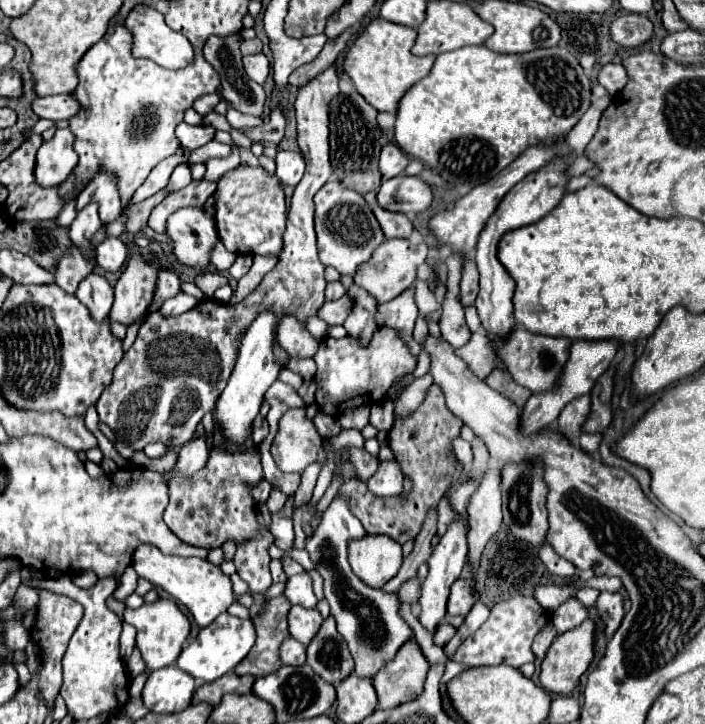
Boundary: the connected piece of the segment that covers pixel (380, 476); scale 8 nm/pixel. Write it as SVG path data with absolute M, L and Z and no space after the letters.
M395 461L381 463L377 473L367 481L367 487L373 495L385 499L385 497L397 497L403 487L403 475L401 467Z

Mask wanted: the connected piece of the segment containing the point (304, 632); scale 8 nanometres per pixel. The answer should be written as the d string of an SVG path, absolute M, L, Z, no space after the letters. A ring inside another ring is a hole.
M293 605L289 611L289 633L303 643L305 647L309 641L319 633L323 625L323 617L317 609L301 609L299 605Z

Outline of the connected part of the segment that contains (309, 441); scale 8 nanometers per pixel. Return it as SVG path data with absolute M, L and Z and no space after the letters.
M291 409L279 421L279 431L271 445L271 455L281 471L303 473L311 463L327 463L325 439L303 411Z

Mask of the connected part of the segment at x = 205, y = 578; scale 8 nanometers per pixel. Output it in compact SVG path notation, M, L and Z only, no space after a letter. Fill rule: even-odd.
M139 545L133 553L133 569L137 571L139 577L145 577L151 583L163 587L173 599L183 603L191 611L191 615L199 627L207 627L221 613L225 613L229 609L229 605L235 601L233 589L231 589L231 579L217 565L209 563L207 559L163 555L153 545Z

